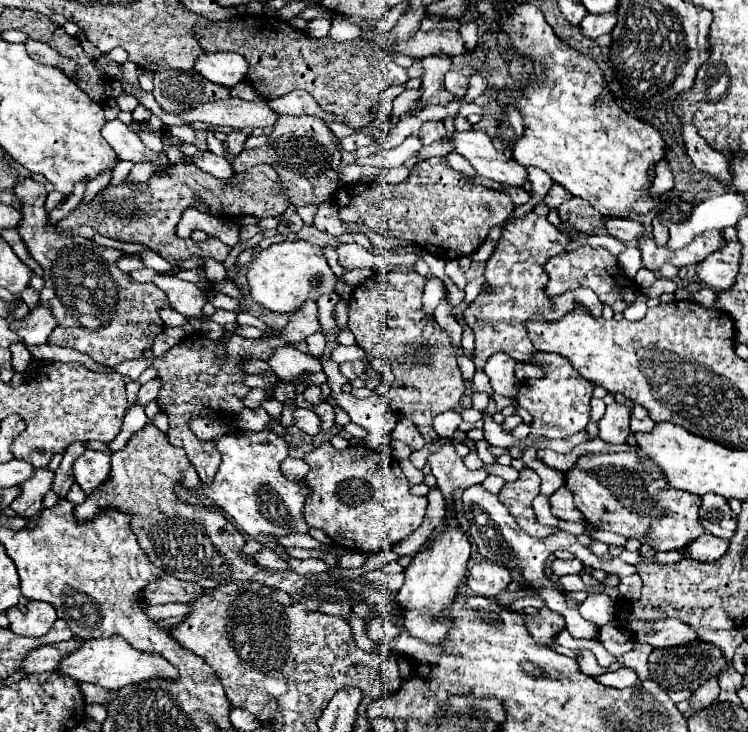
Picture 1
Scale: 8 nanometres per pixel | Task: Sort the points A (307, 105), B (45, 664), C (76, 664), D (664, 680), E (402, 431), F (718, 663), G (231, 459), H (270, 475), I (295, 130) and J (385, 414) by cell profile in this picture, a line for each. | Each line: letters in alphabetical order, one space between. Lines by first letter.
A
B
C
D F
E
G H
I
J

